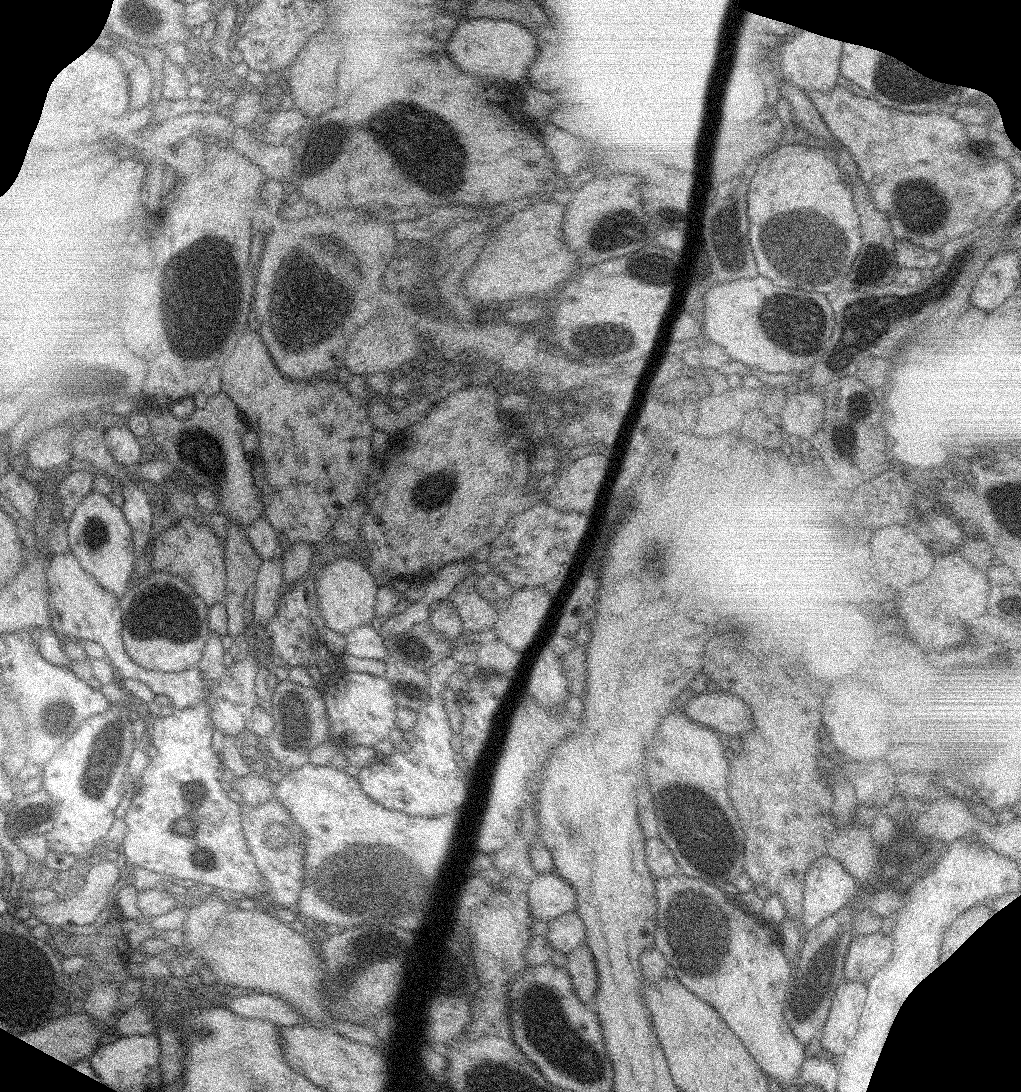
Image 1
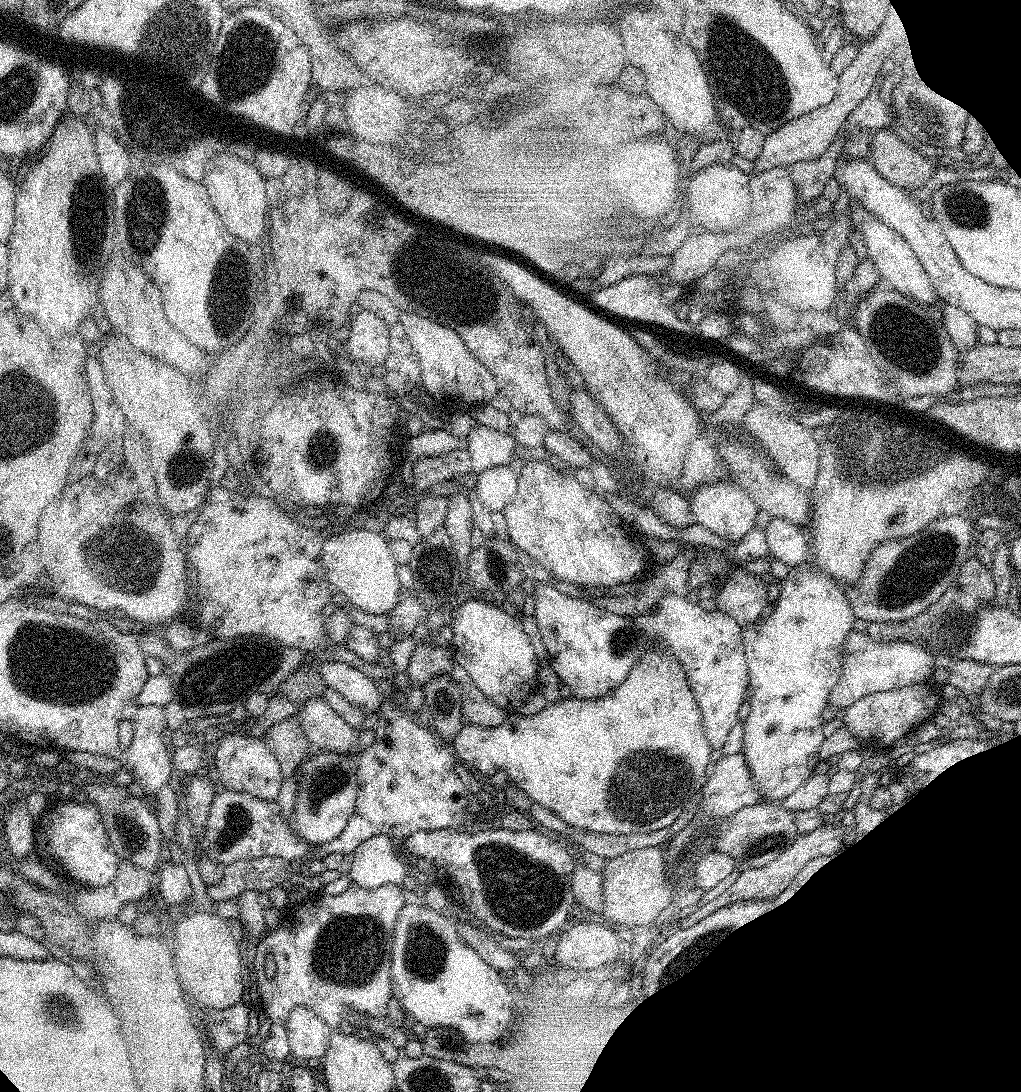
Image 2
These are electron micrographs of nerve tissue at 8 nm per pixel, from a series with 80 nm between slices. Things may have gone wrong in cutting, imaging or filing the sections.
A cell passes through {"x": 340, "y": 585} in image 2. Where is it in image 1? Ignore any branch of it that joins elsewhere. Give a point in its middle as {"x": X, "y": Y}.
{"x": 346, "y": 593}

